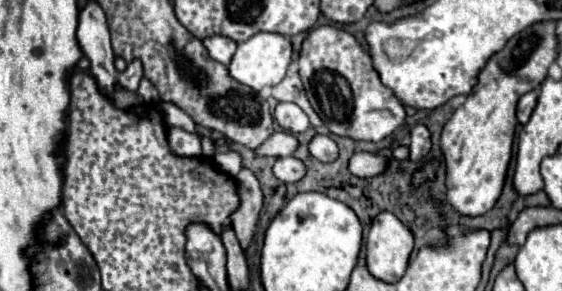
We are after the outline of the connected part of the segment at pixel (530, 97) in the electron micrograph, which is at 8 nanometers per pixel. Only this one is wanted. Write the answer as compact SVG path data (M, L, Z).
M528 92L524 94L520 100L518 100L518 110L516 110L516 118L520 124L526 124L534 106L536 106L536 100L538 100L538 94L536 92Z

